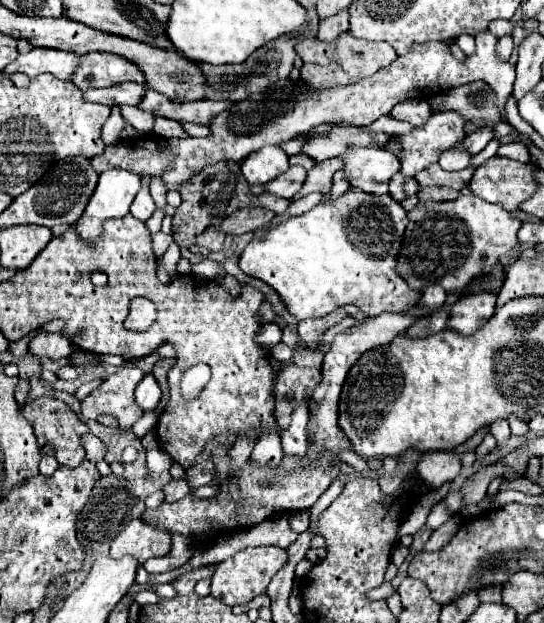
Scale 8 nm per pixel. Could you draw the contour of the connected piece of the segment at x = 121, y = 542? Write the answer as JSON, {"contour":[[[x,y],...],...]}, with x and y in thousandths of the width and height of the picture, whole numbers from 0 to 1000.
{"contour":[[[241,835],[233,848],[204,870],[204,896],[241,889],[263,905],[270,896],[303,892],[314,880],[314,860],[296,851],[278,851],[259,835]]]}

